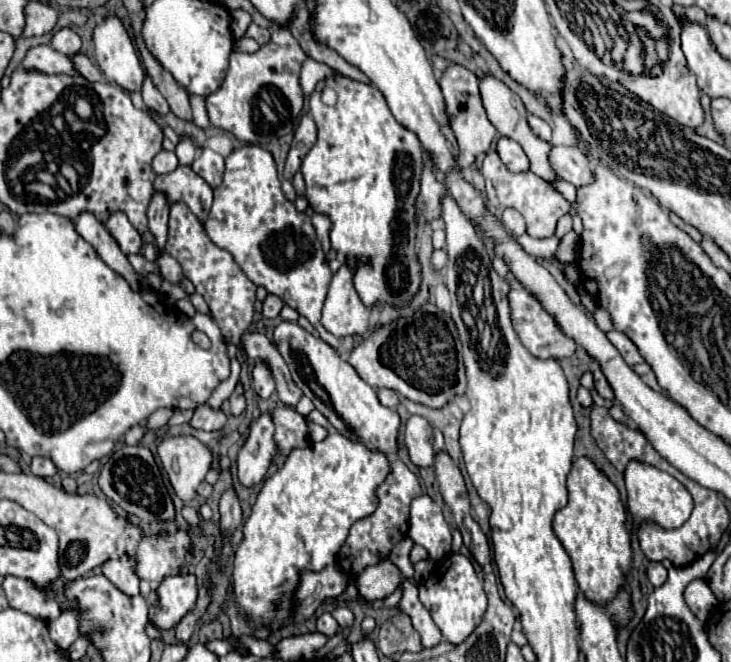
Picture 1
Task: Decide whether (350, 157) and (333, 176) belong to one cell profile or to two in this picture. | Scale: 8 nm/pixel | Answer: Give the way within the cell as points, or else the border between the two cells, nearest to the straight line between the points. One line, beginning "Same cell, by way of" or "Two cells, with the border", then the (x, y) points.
Same cell, by way of (339, 165)

